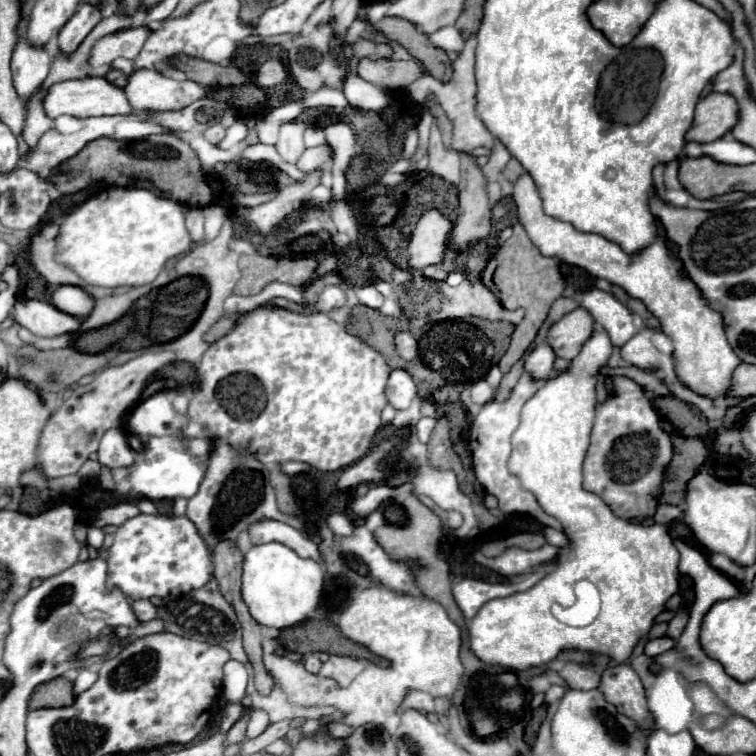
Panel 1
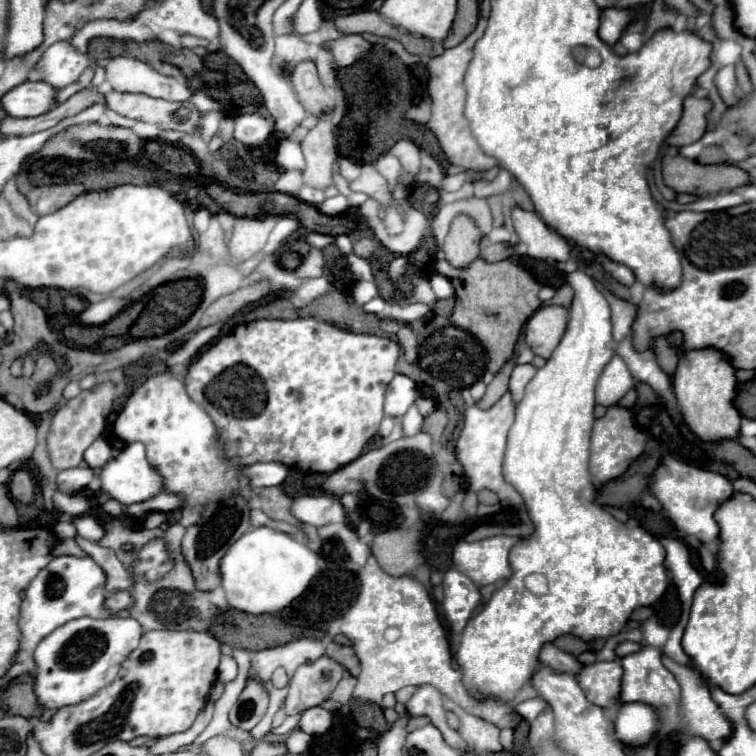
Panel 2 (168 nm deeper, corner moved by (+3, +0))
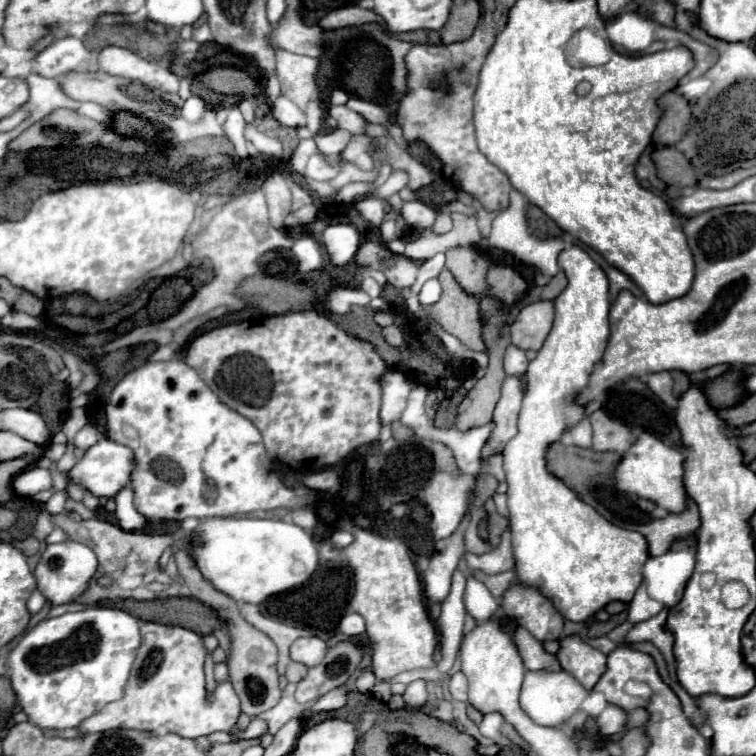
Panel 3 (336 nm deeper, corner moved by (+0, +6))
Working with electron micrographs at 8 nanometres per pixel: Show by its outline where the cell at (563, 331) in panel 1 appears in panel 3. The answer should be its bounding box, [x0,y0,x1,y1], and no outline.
[510,301,554,349]

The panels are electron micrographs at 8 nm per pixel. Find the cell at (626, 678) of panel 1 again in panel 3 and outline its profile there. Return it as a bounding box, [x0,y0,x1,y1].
[556,635,606,691]

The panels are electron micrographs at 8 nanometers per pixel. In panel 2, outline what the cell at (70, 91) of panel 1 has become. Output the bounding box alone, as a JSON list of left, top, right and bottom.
[3,83,57,117]

